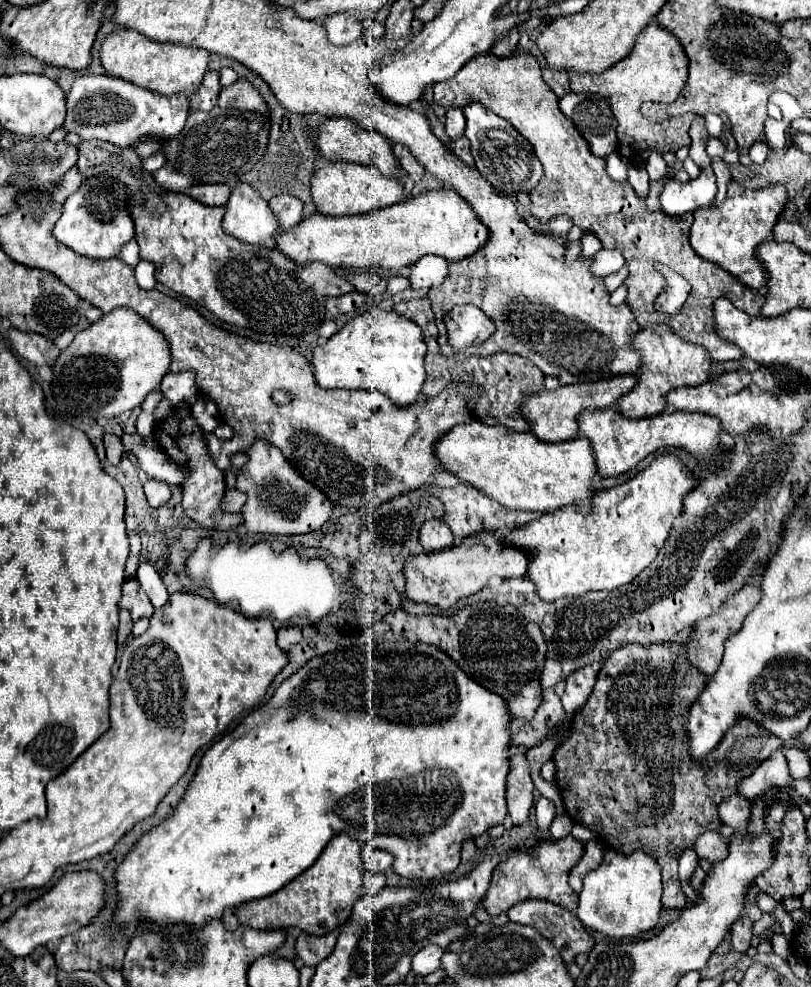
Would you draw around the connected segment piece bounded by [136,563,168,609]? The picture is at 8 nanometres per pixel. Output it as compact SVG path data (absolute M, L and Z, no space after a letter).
M140 563L136 579L140 581L142 589L144 589L146 595L150 597L150 603L154 605L154 609L160 609L160 607L166 605L166 601L168 601L168 591L166 591L166 587L164 587L158 571L156 571L150 563Z

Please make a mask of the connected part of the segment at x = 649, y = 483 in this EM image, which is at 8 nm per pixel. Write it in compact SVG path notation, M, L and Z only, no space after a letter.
M660 455L650 467L640 471L634 479L616 485L606 491L596 491L592 503L592 515L580 515L574 507L564 507L552 513L544 513L540 519L508 533L502 537L502 543L514 545L528 555L528 579L538 587L538 597L546 603L552 603L560 597L578 597L588 591L614 591L630 583L640 571L644 571L662 549L672 521L682 511L682 499L694 489L694 479L688 469L674 455Z

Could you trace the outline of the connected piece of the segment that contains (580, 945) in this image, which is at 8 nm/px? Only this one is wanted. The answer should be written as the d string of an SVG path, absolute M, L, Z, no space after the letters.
M538 899L522 901L508 911L508 919L514 923L520 923L520 925L530 925L530 927L538 929L538 933L542 933L542 937L548 939L560 951L564 963L568 963L568 965L574 961L574 957L578 953L588 953L594 947L594 937L584 929L584 925L578 921L578 917L550 901L538 901Z

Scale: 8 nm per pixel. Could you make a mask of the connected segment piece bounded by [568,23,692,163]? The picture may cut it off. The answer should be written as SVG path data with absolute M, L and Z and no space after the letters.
M650 23L636 39L636 45L628 57L612 65L610 69L598 73L598 75L582 75L580 71L568 71L570 89L574 93L590 91L600 93L610 99L610 107L618 121L618 141L620 149L618 153L626 157L628 161L640 161L640 155L646 157L648 151L678 151L680 147L690 145L690 125L692 121L666 117L664 121L650 121L642 115L642 103L660 103L670 105L674 103L680 94L680 89L686 85L688 75L688 63L686 51L682 51L682 43L670 35L660 23Z

